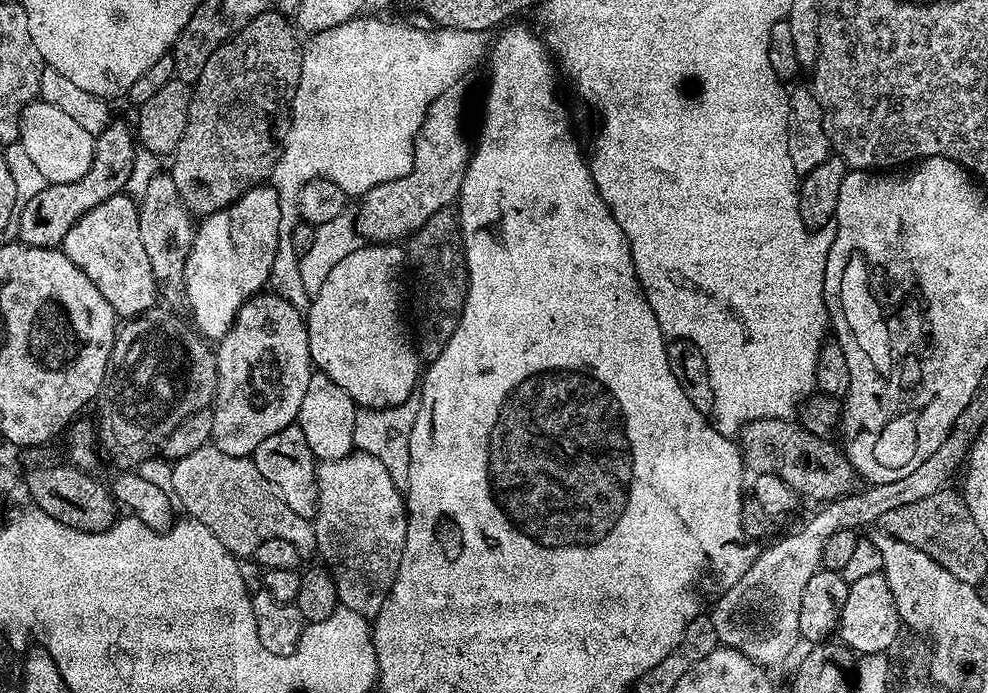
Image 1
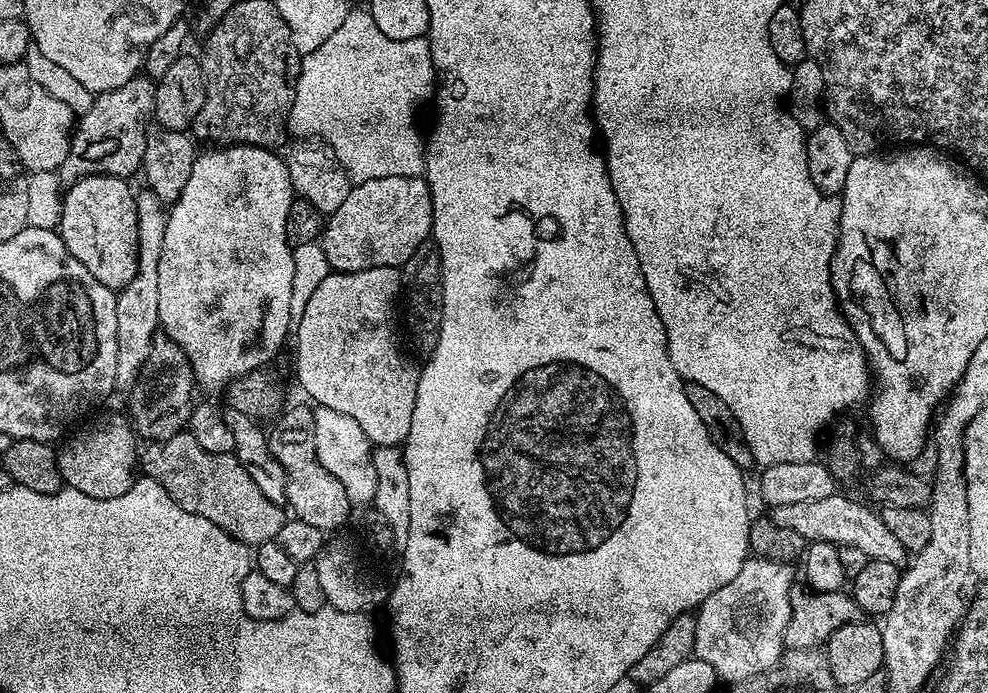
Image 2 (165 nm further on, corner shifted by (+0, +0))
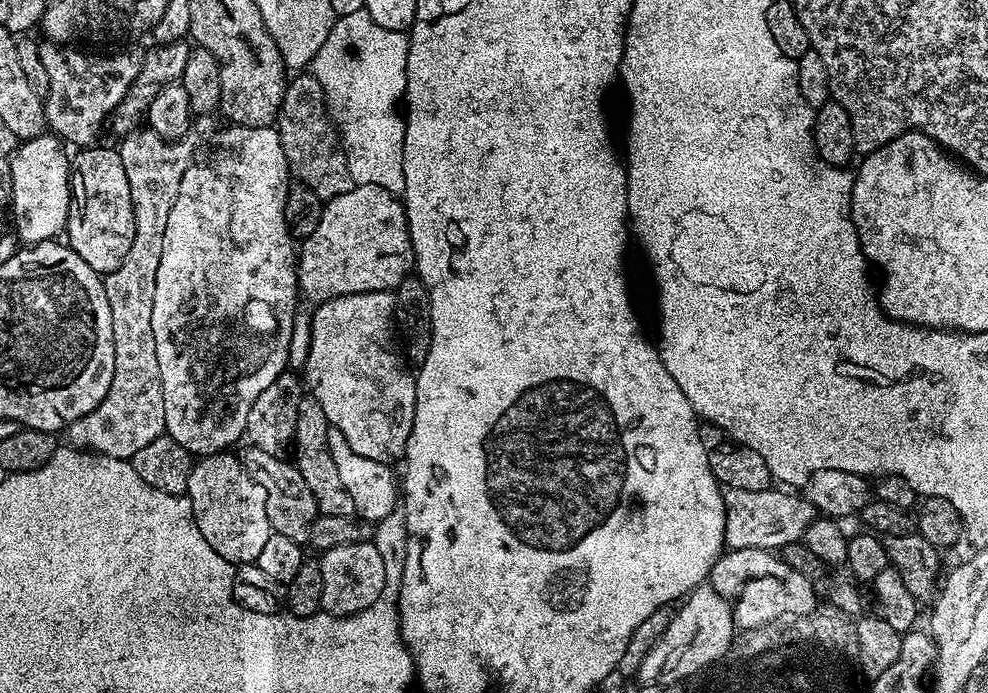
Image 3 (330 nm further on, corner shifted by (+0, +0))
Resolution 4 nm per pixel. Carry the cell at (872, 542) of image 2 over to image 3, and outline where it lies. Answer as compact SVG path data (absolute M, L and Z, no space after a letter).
M775 487L766 490L734 490L724 492L724 543L729 549L734 548L766 548L783 550L787 544L794 544L804 539L804 532L810 522L818 519L816 507L805 500L803 495L792 490L780 490Z

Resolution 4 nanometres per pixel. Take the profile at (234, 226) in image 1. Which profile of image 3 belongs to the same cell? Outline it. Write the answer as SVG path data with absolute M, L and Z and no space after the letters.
M232 124L224 126L221 132L216 132L212 136L212 141L208 145L201 147L197 151L192 165L186 170L186 174L182 174L182 182L178 186L178 198L174 198L174 206L170 210L170 218L166 218L166 238L162 238L162 258L158 262L158 278L154 286L154 314L150 314L150 326L154 330L154 350L158 350L158 374L162 378L162 406L166 410L166 418L164 419L164 430L167 436L174 438L174 442L178 442L191 452L193 457L199 458L209 456L215 452L227 452L233 446L245 439L247 430L247 419L250 413L250 406L254 406L254 401L257 400L258 394L262 394L262 390L266 390L266 386L270 386L270 382L274 382L286 371L289 367L288 351L290 350L290 334L292 326L296 321L298 309L296 309L296 300L298 301L298 285L296 282L296 261L298 259L297 249L294 247L294 238L288 233L286 226L286 194L288 193L288 185L290 183L290 173L288 163L286 162L286 150L282 150L282 138L280 132L275 126L267 128L247 128L241 124Z

